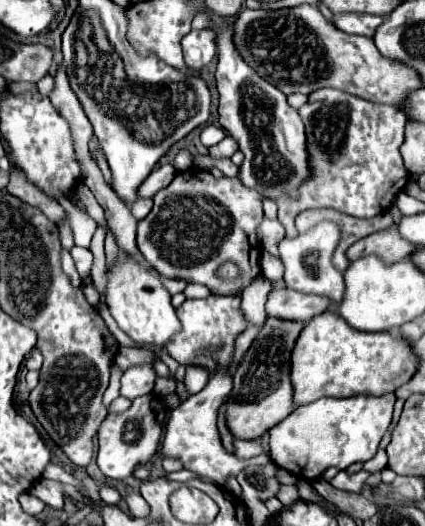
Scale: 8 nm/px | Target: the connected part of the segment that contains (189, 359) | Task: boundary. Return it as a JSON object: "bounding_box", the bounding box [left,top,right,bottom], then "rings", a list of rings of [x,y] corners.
{"bounding_box":[159,295,269,485],"rings":[[[209,295],[207,299],[185,299],[185,303],[177,307],[177,317],[181,321],[181,329],[167,343],[167,353],[183,367],[203,367],[209,373],[209,381],[203,391],[191,395],[177,409],[171,411],[159,455],[179,457],[185,469],[211,477],[219,485],[225,485],[227,477],[237,475],[243,467],[269,463],[269,455],[257,455],[247,461],[229,455],[221,445],[221,437],[217,431],[217,411],[233,389],[233,375],[229,373],[229,367],[233,363],[235,339],[247,329],[247,321],[241,311],[241,295]]]}

